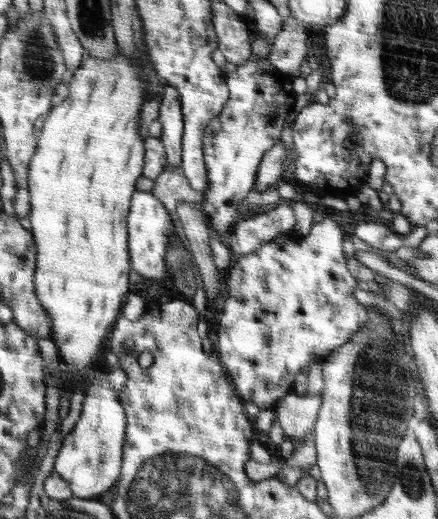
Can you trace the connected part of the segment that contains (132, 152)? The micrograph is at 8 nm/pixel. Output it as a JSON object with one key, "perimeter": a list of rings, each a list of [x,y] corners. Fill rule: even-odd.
{"perimeter":[[[120,50],[114,53],[114,57],[98,61],[90,55],[84,53],[84,59],[80,67],[76,68],[72,80],[66,85],[68,96],[45,115],[44,123],[40,132],[39,146],[30,160],[28,166],[28,191],[30,191],[30,214],[27,218],[32,225],[33,241],[37,246],[37,271],[36,271],[36,291],[41,304],[49,313],[50,320],[53,321],[53,334],[50,340],[58,347],[58,355],[63,364],[64,372],[76,385],[78,382],[86,382],[86,378],[94,371],[93,364],[98,358],[102,346],[102,341],[110,327],[116,324],[116,319],[121,315],[121,308],[130,297],[130,283],[133,279],[131,271],[128,238],[127,238],[127,216],[130,208],[132,194],[136,192],[138,178],[142,176],[144,168],[144,142],[140,137],[140,112],[142,106],[146,104],[146,73],[142,71],[140,59],[132,61],[130,57],[122,55]]]}

